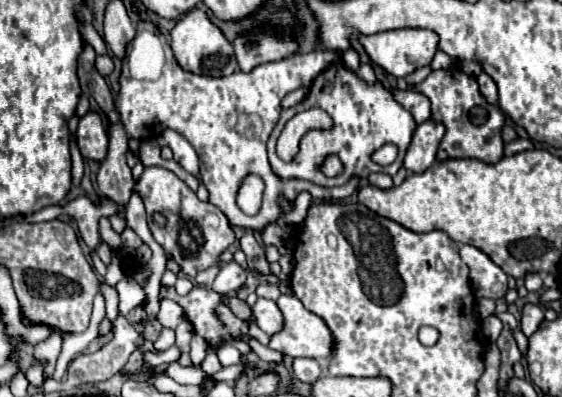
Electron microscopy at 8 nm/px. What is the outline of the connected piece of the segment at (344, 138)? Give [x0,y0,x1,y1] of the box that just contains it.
[268,61,416,187]

